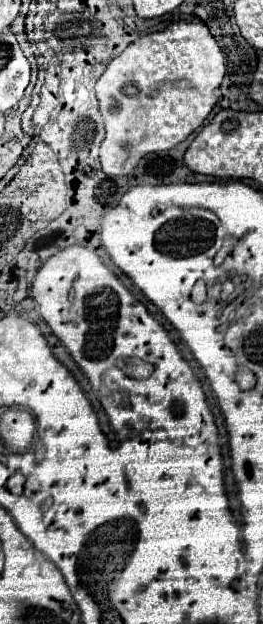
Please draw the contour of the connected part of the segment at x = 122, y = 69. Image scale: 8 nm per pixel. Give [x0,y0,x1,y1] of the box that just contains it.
[96,22,226,178]

